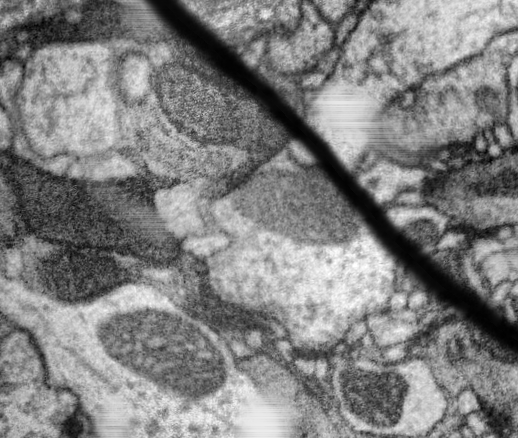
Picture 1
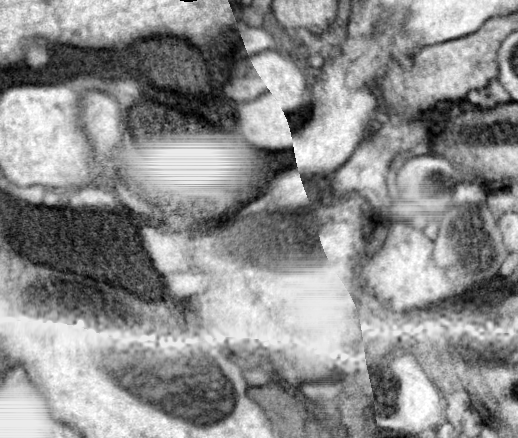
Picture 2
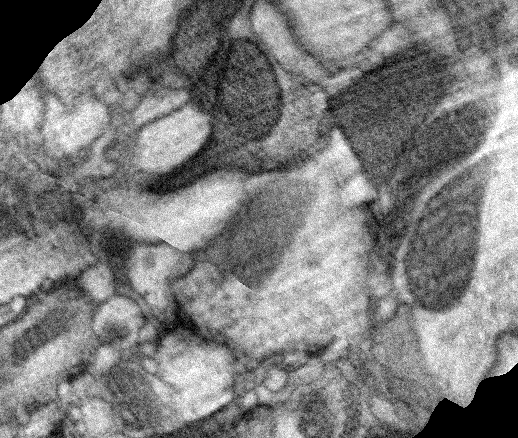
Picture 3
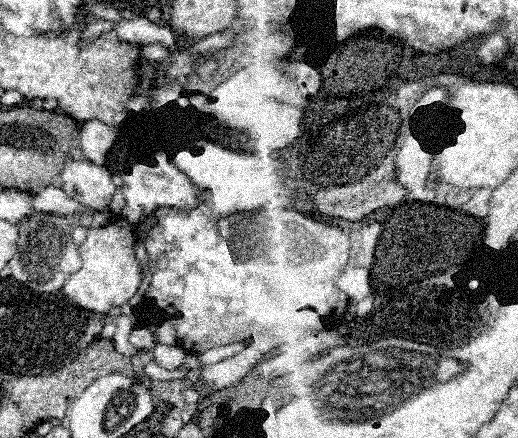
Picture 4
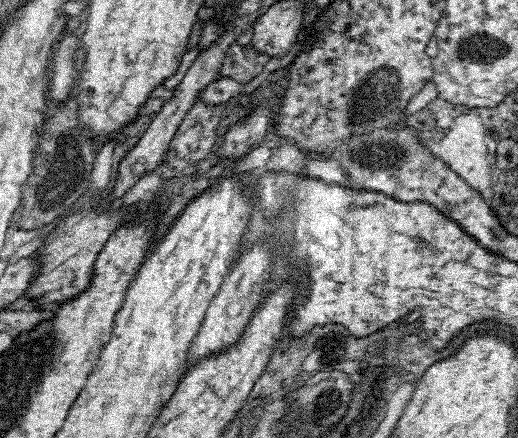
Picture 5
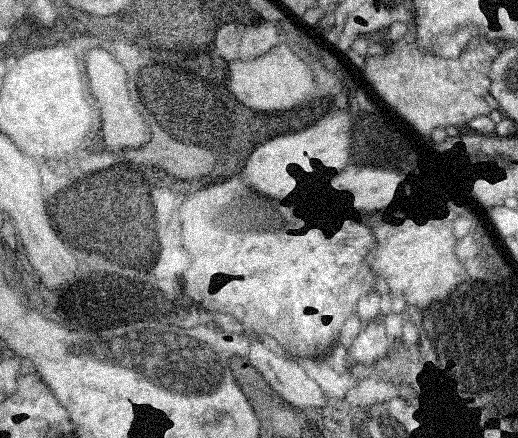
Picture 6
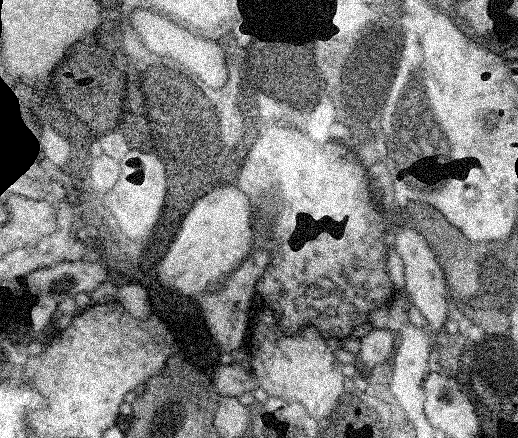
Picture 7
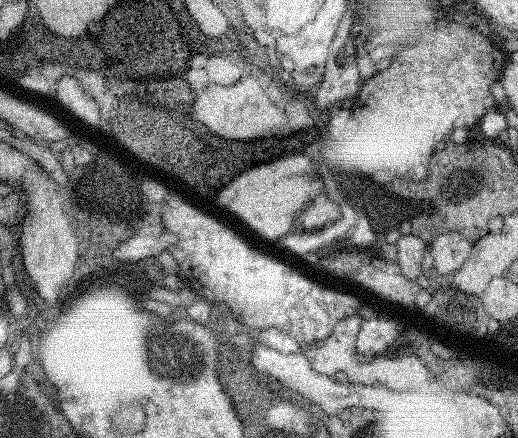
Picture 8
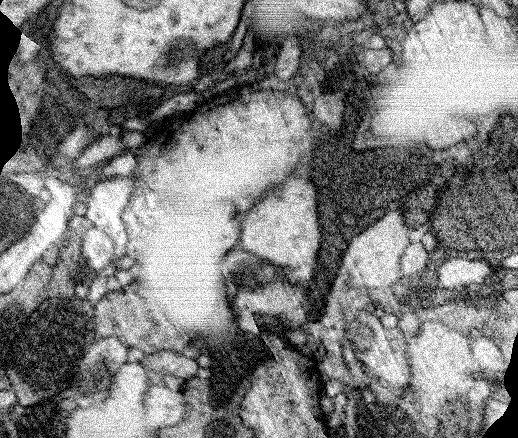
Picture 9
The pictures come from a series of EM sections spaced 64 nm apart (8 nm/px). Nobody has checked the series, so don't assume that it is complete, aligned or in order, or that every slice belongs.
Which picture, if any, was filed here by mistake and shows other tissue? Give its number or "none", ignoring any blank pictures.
5

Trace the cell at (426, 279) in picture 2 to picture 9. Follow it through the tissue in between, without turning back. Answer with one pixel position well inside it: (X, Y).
(143, 317)

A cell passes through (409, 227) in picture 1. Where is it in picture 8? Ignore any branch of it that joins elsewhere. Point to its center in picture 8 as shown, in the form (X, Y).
(410, 249)

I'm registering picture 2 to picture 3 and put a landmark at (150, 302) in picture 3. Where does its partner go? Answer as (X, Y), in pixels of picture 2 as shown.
(384, 193)

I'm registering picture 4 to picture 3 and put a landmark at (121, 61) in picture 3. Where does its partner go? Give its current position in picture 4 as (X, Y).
(278, 15)

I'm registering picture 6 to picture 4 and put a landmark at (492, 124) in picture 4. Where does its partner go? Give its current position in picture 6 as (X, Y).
(43, 90)

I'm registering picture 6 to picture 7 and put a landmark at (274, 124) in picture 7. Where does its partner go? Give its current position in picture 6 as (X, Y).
(172, 209)

